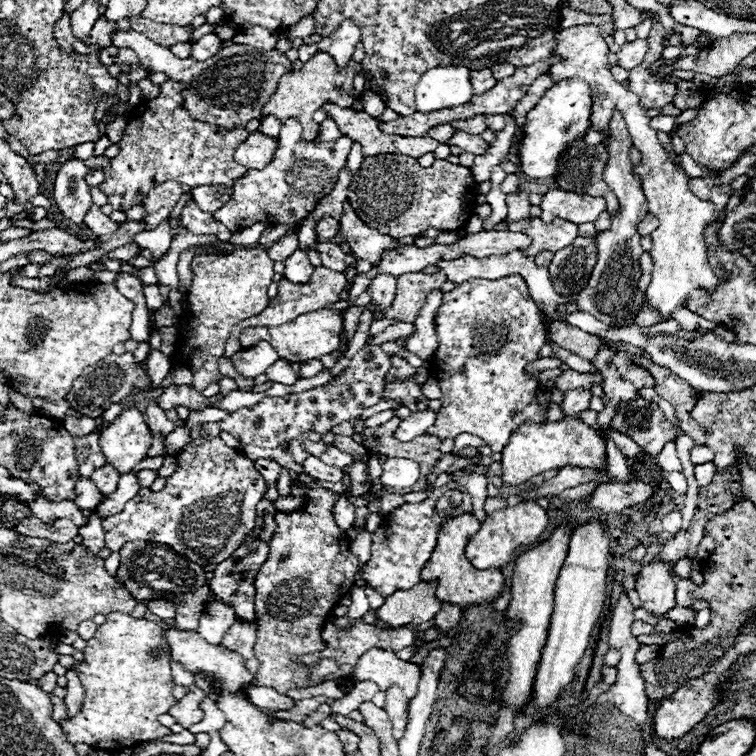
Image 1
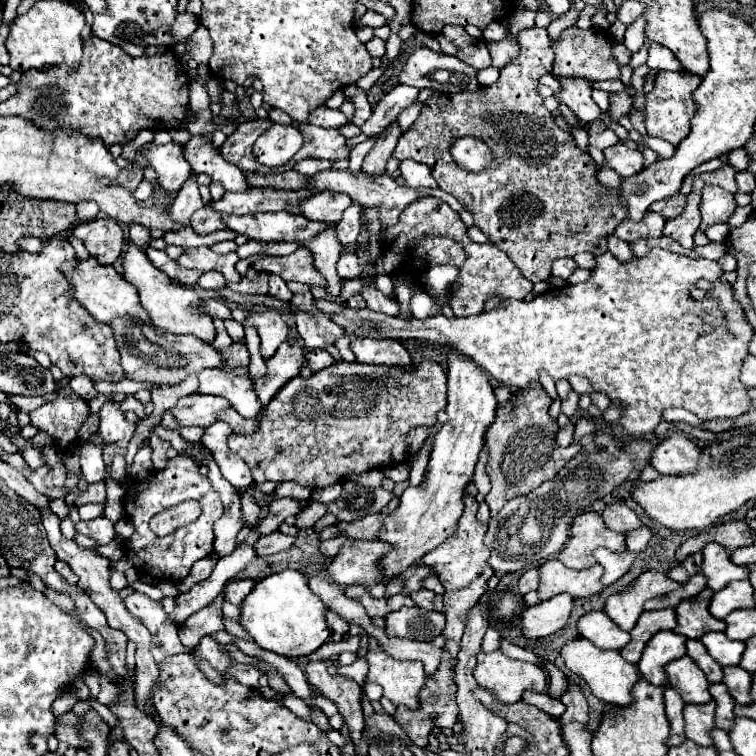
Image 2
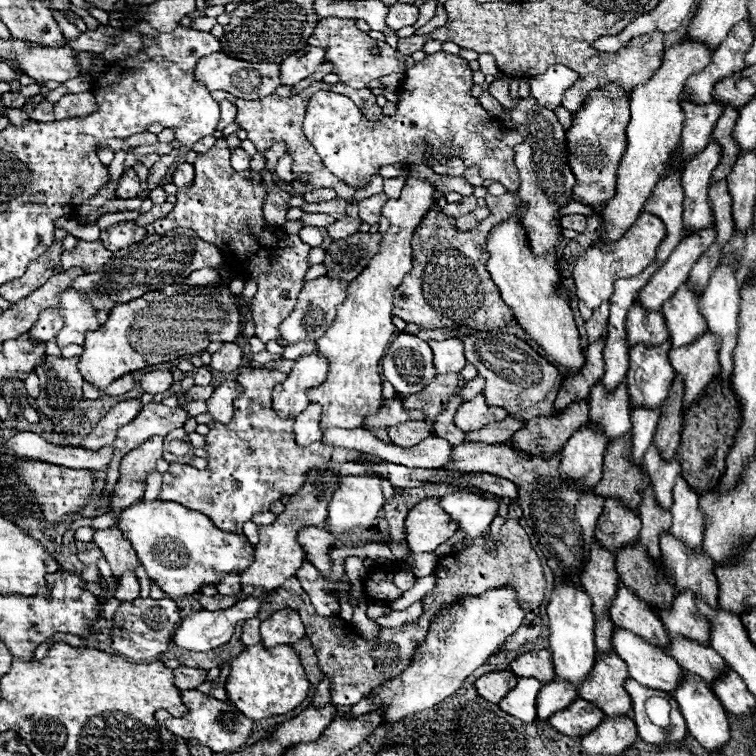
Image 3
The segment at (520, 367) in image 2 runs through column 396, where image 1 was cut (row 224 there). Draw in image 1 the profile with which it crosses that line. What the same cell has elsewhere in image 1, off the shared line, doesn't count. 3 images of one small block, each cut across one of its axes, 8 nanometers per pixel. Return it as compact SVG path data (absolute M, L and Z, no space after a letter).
M324 216L316 224L316 234L322 240L334 240L334 236L338 234L338 230L340 230L340 222L336 218L330 218L330 216Z

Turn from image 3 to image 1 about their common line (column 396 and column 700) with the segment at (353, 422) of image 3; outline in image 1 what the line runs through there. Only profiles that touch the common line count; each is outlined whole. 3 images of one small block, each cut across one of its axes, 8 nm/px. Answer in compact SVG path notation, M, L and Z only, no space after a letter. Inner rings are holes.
M584 24L584 26L574 26L560 30L558 34L558 46L554 54L564 56L562 64L566 66L552 66L552 80L566 80L566 78L582 78L588 82L594 98L592 106L592 126L602 132L604 136L610 134L608 124L612 114L618 110L622 118L628 124L630 138L640 150L642 160L636 166L636 174L640 176L640 186L648 202L648 212L652 212L658 220L660 226L656 232L652 232L652 282L646 290L646 296L652 304L652 308L658 308L662 314L670 314L674 308L684 306L686 296L694 288L704 288L704 290L714 290L718 286L718 278L712 272L708 264L708 254L706 254L706 238L704 238L704 226L710 220L716 220L720 212L714 210L714 204L710 200L700 200L692 190L688 188L690 176L682 170L680 164L674 164L664 150L664 146L658 140L658 132L650 128L650 118L646 116L648 108L640 104L640 98L632 94L628 88L624 88L620 82L614 80L610 66L608 66L608 46L604 38L598 32L598 26L594 24ZM600 110L600 114L598 114Z

